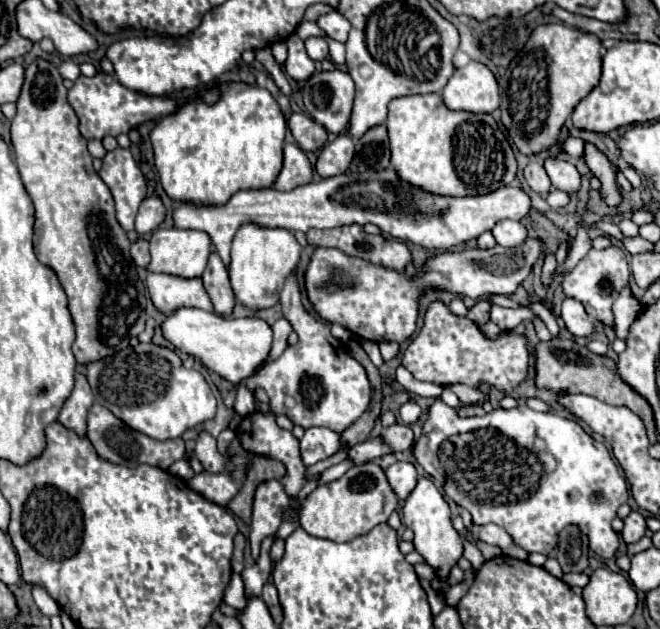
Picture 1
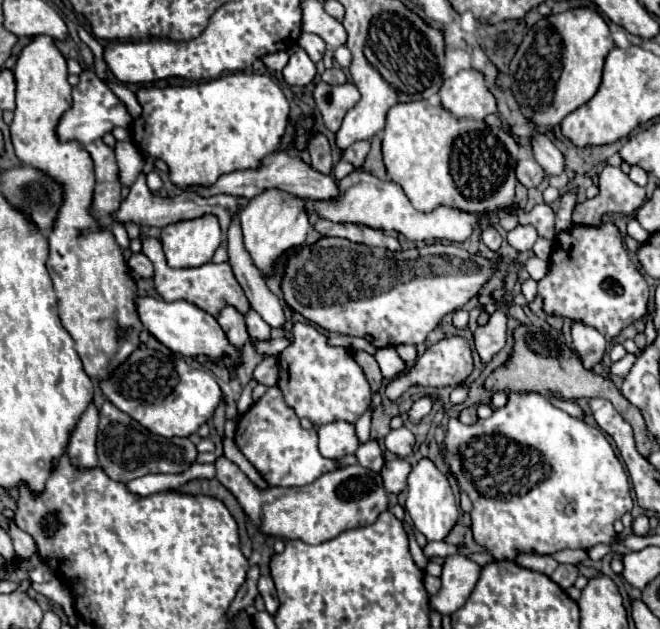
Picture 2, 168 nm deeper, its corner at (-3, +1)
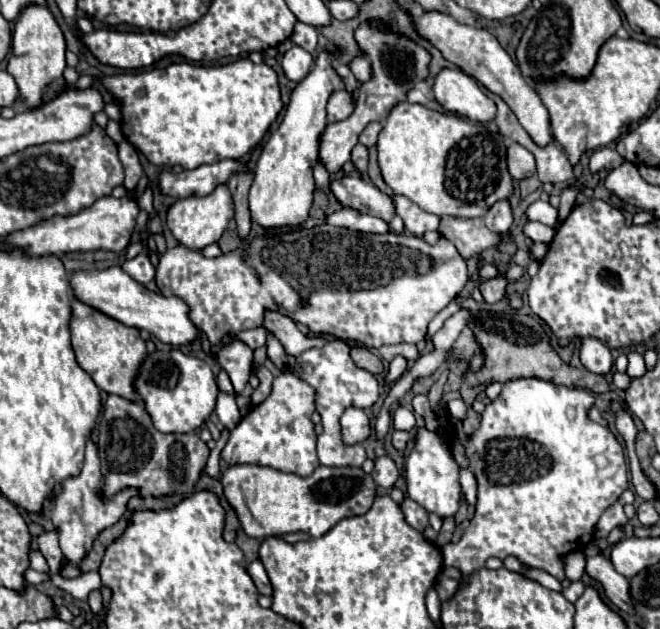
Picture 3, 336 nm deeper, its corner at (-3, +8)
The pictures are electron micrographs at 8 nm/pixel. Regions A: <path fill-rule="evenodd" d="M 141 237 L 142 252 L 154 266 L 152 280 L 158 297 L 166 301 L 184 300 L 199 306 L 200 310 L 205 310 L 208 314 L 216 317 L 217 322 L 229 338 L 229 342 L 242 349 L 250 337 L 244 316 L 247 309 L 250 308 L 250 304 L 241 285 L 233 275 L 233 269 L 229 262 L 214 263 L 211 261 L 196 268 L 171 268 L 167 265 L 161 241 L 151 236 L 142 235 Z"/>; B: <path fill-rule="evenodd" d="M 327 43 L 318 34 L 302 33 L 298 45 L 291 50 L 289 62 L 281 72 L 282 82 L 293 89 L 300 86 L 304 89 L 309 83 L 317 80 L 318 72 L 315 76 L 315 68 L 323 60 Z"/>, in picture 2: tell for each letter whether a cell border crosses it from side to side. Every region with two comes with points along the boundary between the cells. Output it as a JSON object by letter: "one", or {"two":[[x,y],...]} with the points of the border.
{"A":{"two":[[243,315],[233,305],[226,304],[218,312],[217,317]]},"B":{"two":[[297,46],[301,47],[317,65]]}}

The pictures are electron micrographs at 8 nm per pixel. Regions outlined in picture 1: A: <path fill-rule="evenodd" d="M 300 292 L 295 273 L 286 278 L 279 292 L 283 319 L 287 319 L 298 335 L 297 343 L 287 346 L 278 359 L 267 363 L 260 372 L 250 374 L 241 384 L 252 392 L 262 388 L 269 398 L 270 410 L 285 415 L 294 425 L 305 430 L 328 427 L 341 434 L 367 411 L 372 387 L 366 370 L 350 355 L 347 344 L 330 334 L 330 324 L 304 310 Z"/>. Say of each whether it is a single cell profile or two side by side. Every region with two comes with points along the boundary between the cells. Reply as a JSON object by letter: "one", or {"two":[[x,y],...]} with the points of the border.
{"A":"one"}

